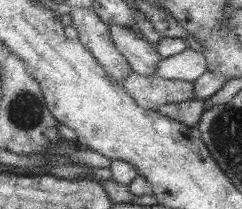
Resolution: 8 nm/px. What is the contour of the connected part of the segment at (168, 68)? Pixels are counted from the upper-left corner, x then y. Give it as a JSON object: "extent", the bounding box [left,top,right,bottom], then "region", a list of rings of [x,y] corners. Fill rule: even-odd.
{"extent":[156,48,205,83],"region":[[[186,48],[182,52],[162,58],[161,62],[158,63],[156,76],[166,80],[184,80],[184,82],[192,83],[205,70],[204,55],[191,48]]]}

